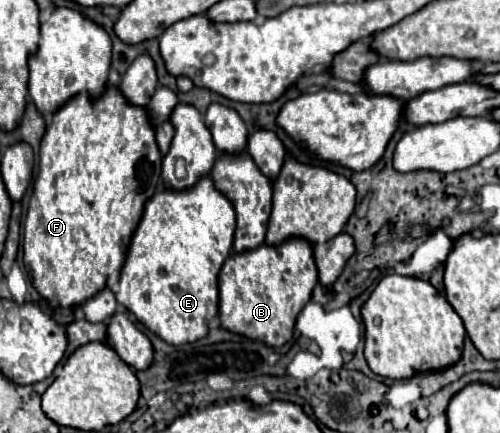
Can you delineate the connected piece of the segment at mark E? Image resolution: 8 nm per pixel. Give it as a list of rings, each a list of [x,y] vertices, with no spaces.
[[[200,178],[194,188],[184,192],[156,192],[156,196],[146,204],[144,216],[132,236],[122,274],[110,276],[108,288],[114,292],[118,304],[168,344],[178,346],[196,342],[208,334],[206,320],[218,314],[218,272],[230,256],[234,230],[236,212],[230,200],[214,188],[210,178]]]

